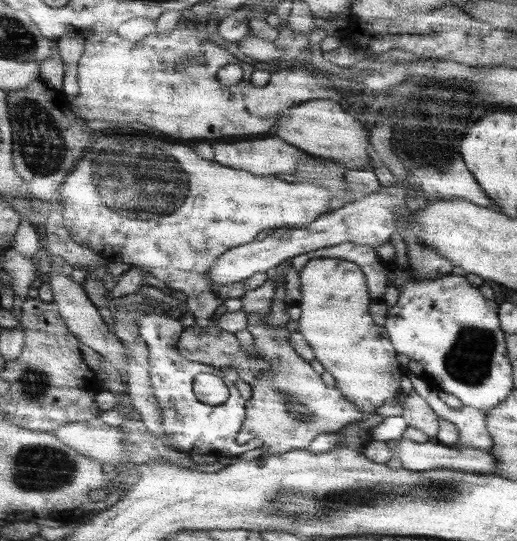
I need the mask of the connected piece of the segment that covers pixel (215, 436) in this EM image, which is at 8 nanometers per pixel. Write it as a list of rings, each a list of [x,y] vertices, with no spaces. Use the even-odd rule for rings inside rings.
[[[151,308],[143,312],[137,318],[137,326],[141,336],[145,338],[151,354],[151,372],[153,372],[153,386],[155,394],[159,396],[161,410],[165,416],[165,432],[167,438],[173,442],[175,448],[183,454],[201,454],[201,456],[215,456],[215,458],[239,458],[241,454],[263,448],[263,442],[259,438],[253,438],[251,444],[239,444],[239,432],[243,432],[243,424],[247,420],[247,400],[241,398],[239,388],[231,382],[229,390],[231,396],[225,404],[219,404],[217,408],[211,408],[209,404],[203,404],[197,398],[195,392],[195,380],[199,374],[217,374],[223,376],[223,370],[209,366],[209,364],[199,364],[185,360],[179,352],[179,340],[183,332],[187,330],[187,324],[191,322],[189,316],[181,318],[169,318],[167,308]]]

